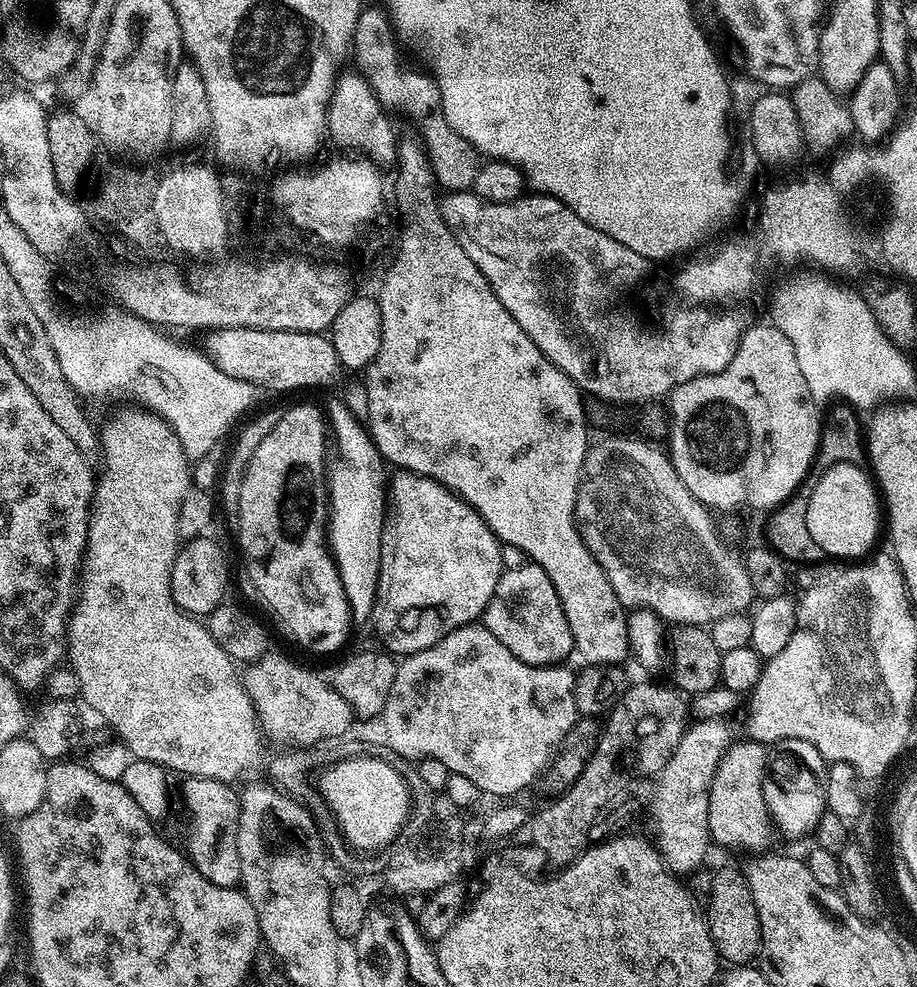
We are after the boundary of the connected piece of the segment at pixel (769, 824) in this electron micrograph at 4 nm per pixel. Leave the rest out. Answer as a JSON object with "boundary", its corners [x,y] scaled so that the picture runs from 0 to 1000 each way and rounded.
{"boundary":[[[823,752],[799,753],[783,772],[779,792],[774,796],[772,846],[778,856],[799,859],[803,863],[833,865],[842,855],[844,834],[833,807],[833,787],[838,781],[839,759]]]}

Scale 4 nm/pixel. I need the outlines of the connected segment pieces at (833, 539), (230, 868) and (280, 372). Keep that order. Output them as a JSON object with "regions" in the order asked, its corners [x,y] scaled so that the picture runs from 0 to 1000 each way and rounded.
{"regions":[[[[939,471],[905,472],[905,476],[892,484],[892,492],[880,499],[880,505],[879,534],[888,549],[896,553],[900,564],[942,565],[952,558],[951,550],[955,542],[962,539],[962,507],[952,483]]],[[[212,786],[200,791],[201,799],[196,806],[201,810],[201,827],[205,830],[205,840],[201,843],[200,862],[206,873],[220,884],[226,892],[238,898],[256,900],[262,896],[264,873],[260,869],[260,841],[262,840],[262,807],[258,799],[240,790],[226,790],[219,786]]],[[[237,332],[230,337],[229,360],[243,377],[292,397],[323,397],[326,393],[358,393],[373,380],[361,343],[348,336]]]]}

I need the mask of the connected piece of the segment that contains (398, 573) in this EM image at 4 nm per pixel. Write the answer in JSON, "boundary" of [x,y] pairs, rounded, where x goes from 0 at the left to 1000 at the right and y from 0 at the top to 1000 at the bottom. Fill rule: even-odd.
{"boundary":[[[439,476],[426,480],[425,525],[419,529],[410,612],[403,628],[410,631],[410,640],[420,652],[415,653],[424,662],[442,666],[473,655],[473,650],[486,642],[509,632],[518,632],[527,625],[539,602],[539,594],[545,589],[546,550],[513,512],[477,486]]]}

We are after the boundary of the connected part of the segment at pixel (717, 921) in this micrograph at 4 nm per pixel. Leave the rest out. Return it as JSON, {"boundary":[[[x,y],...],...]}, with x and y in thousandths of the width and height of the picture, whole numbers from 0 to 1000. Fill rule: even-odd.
{"boundary":[[[785,879],[778,886],[770,927],[772,941],[786,974],[794,976],[795,973],[795,978],[811,979],[830,968],[827,918],[822,918],[822,906],[818,906],[816,889],[808,880],[806,883],[803,879]]]}

